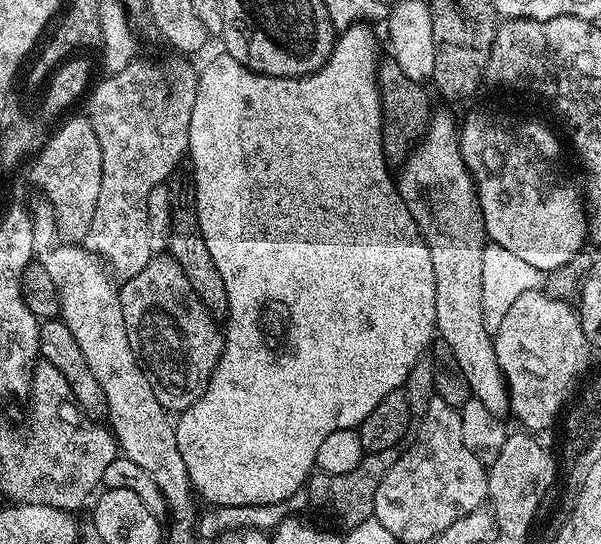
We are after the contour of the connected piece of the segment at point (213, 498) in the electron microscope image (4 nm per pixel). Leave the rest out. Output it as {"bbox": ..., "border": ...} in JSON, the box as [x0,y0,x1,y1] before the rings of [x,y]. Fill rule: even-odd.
{"bbox":[174,23,438,508],"border":[[[366,23],[352,24],[335,40],[334,50],[330,53],[330,58],[325,61],[314,73],[309,73],[303,77],[270,77],[266,73],[259,73],[253,69],[248,69],[241,65],[236,59],[229,55],[214,57],[206,66],[201,66],[198,75],[198,86],[196,87],[196,103],[192,106],[192,123],[188,131],[190,148],[188,150],[188,165],[194,168],[192,173],[192,200],[194,209],[198,213],[198,222],[204,243],[208,243],[208,251],[212,255],[212,263],[216,263],[216,271],[220,271],[220,279],[224,279],[224,291],[228,295],[228,311],[224,321],[225,345],[223,347],[222,358],[211,376],[203,395],[196,399],[186,410],[179,412],[176,417],[174,434],[176,443],[180,447],[180,459],[184,459],[184,467],[188,467],[190,476],[191,490],[199,498],[207,501],[210,507],[222,506],[224,508],[246,508],[249,505],[272,505],[287,502],[292,494],[303,488],[309,482],[311,473],[316,469],[316,451],[320,451],[320,446],[324,444],[324,438],[332,435],[332,431],[341,429],[357,430],[368,415],[372,415],[376,403],[384,399],[392,391],[402,389],[408,379],[408,371],[416,363],[416,359],[424,356],[424,351],[431,348],[432,342],[436,337],[438,324],[436,323],[436,283],[434,281],[418,281],[418,265],[402,265],[402,209],[394,209],[394,196],[398,194],[398,186],[395,178],[390,177],[391,170],[384,151],[382,150],[382,104],[378,94],[378,67],[380,56],[378,57],[378,37],[373,33],[371,26]]]}

